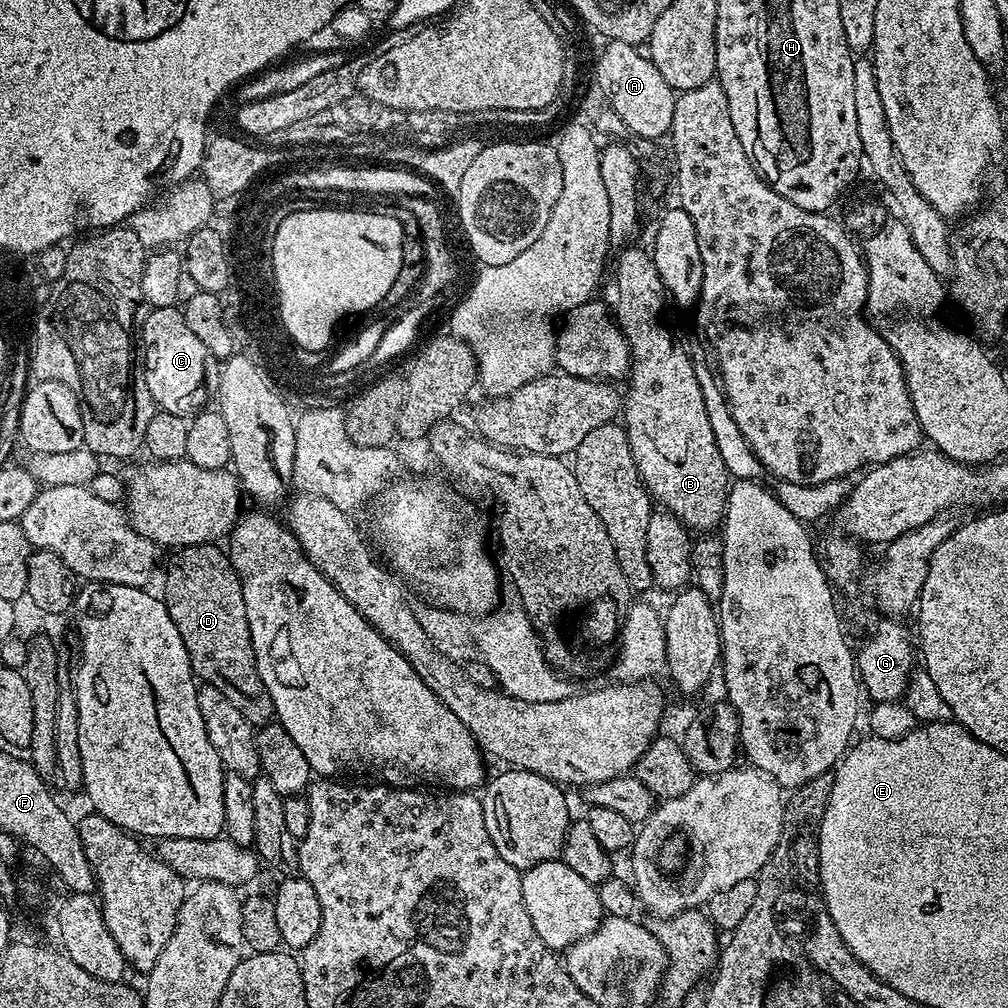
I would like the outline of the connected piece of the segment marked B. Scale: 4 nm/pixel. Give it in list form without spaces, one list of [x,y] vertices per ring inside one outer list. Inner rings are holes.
[[[628,248],[616,260],[616,308],[614,306],[614,317],[616,323],[619,324],[621,331],[624,332],[625,340],[629,346],[629,354],[631,356],[631,367],[626,375],[626,383],[628,382],[628,392],[622,396],[622,423],[626,434],[630,438],[630,450],[634,454],[634,462],[638,466],[638,474],[642,478],[644,487],[648,490],[648,495],[663,511],[672,512],[684,523],[684,527],[689,530],[695,530],[697,533],[708,534],[713,530],[721,527],[724,519],[724,508],[728,505],[728,490],[730,487],[730,477],[722,457],[718,452],[718,445],[714,440],[714,433],[710,430],[709,419],[706,418],[705,403],[702,400],[702,389],[698,384],[698,378],[694,374],[694,366],[691,358],[688,356],[688,349],[684,344],[680,345],[678,341],[672,337],[670,329],[664,325],[664,316],[660,311],[666,304],[666,293],[663,286],[662,278],[655,268],[655,262],[647,251],[645,253],[640,248]]]

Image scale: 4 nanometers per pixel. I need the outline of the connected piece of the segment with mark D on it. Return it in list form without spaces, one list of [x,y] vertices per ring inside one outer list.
[[[210,543],[181,549],[166,574],[162,599],[182,635],[193,675],[218,689],[253,726],[263,726],[275,715],[273,699],[254,658],[240,575],[227,551],[218,547]]]

